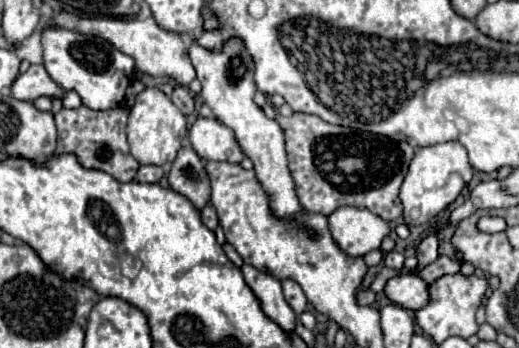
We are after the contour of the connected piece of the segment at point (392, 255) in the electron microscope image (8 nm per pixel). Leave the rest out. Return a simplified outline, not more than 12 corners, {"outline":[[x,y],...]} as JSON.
{"outline":[[396,250],[388,252],[382,262],[386,268],[400,270],[404,256]]}

